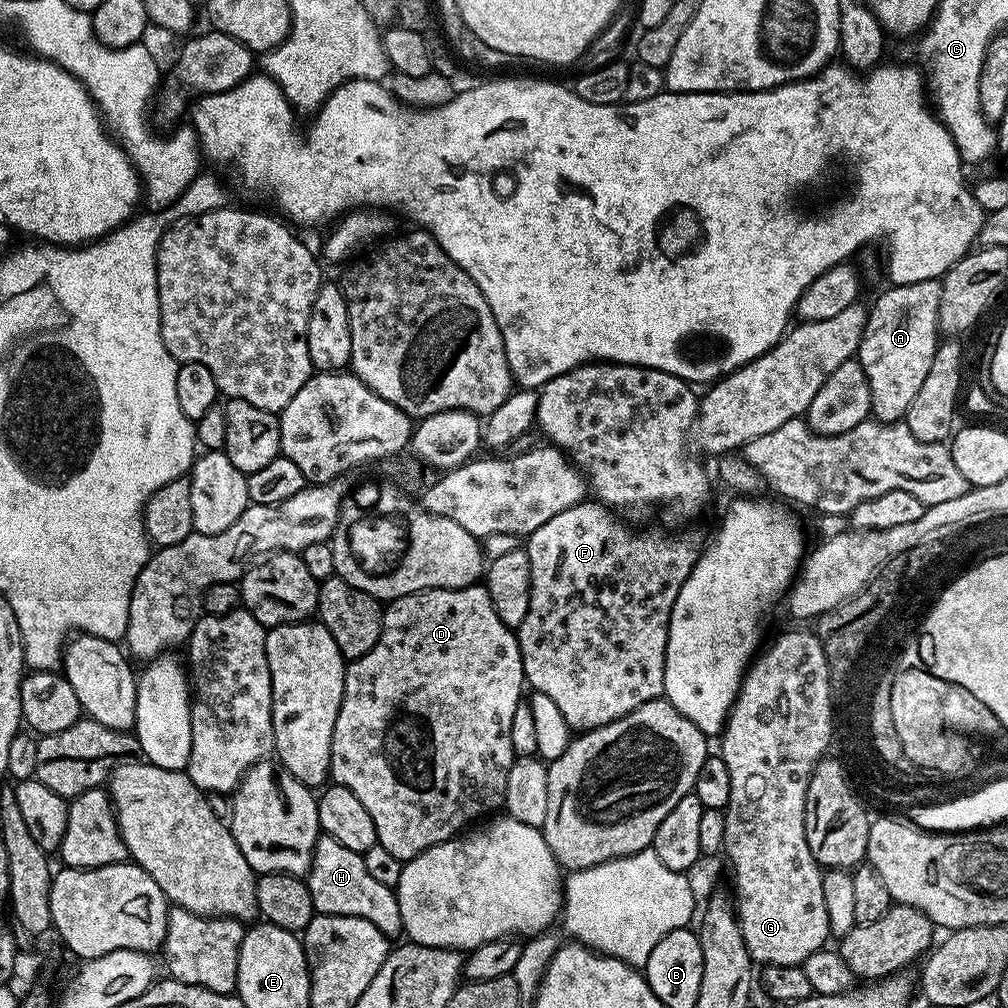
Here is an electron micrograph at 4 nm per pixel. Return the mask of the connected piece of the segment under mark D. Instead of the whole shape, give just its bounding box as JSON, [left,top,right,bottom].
[330,583,526,862]

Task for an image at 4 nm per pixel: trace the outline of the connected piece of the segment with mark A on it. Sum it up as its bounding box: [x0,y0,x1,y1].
[858,280,942,424]

